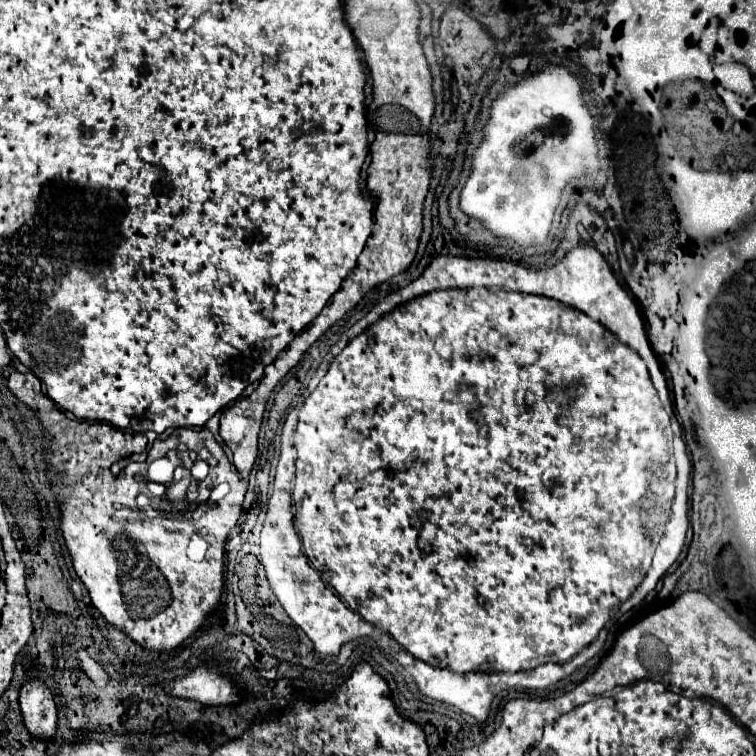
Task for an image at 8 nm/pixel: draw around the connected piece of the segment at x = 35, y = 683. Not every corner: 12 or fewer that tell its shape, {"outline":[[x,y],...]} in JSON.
{"outline":[[42,680],[20,688],[20,708],[30,734],[56,734],[56,704]]}

